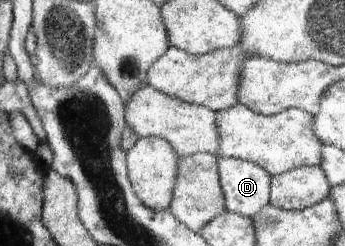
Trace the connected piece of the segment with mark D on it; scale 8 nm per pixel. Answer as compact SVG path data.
M219 157L219 176L226 195L226 211L253 218L270 203L272 175L259 165L235 157Z

